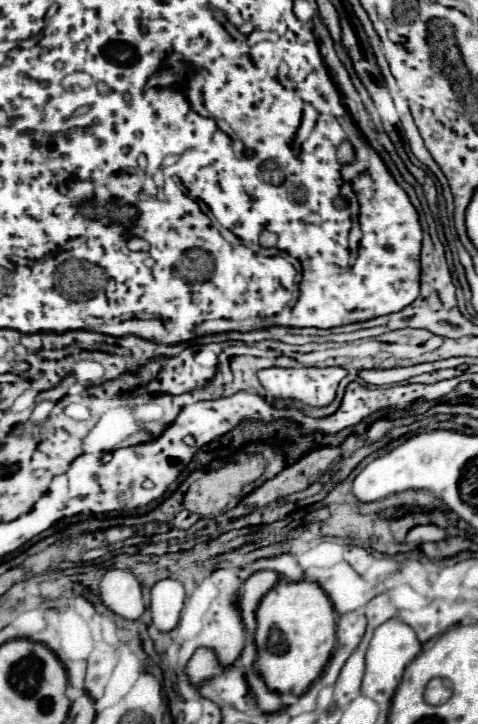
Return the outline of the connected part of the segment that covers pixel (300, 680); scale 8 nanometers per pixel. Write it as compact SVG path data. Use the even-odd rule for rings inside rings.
M280 580L280 584L260 600L254 634L258 648L256 666L268 688L274 692L290 692L294 696L300 696L310 688L335 648L337 618L326 592L310 580Z

